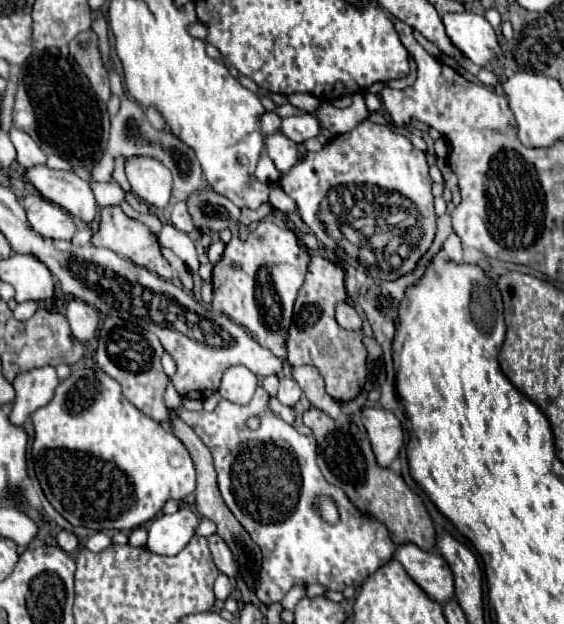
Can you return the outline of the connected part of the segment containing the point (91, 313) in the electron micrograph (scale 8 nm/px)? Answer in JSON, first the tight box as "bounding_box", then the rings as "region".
{"bounding_box":[66,298,98,342],"region":[[[70,298],[66,304],[66,318],[70,322],[72,334],[80,340],[86,342],[94,336],[98,328],[98,310],[88,306],[86,302],[78,302],[76,298]]]}

